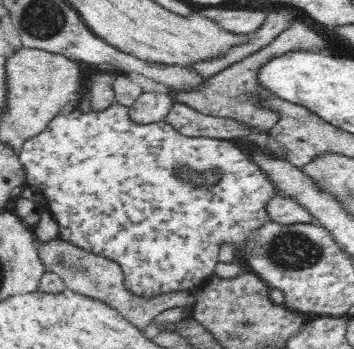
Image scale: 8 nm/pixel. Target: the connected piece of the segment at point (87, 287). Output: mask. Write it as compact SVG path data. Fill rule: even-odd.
M63 239L47 241L47 243L39 242L37 249L45 270L59 274L66 289L99 300L108 307L115 309L124 319L127 319L127 322L141 332L144 332L148 327L156 327L156 319L170 310L187 310L187 312L192 313L192 316L181 321L193 319L194 308L199 299L198 294L193 294L189 290L175 290L165 292L163 295L155 295L155 297L136 295L135 292L125 286L125 272L123 272L121 265L111 258L87 251L87 249Z

